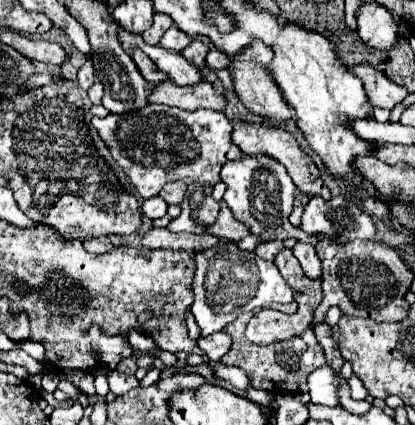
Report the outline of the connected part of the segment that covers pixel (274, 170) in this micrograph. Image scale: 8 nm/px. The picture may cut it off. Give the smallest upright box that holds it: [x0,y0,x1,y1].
[221,155,307,241]

